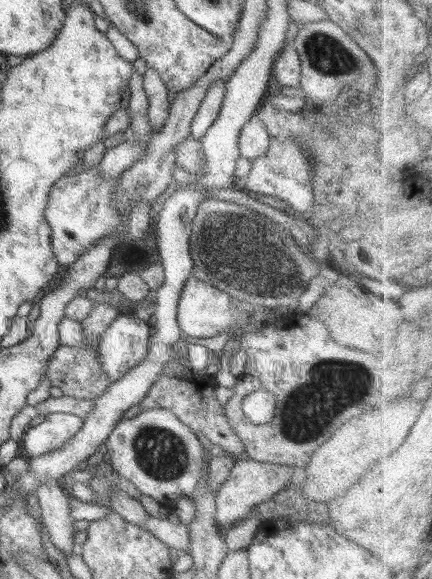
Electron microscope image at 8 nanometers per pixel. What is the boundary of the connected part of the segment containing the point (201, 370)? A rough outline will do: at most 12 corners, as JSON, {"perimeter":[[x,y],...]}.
{"perimeter":[[181,338],[136,403],[167,409],[236,459],[206,346]]}

